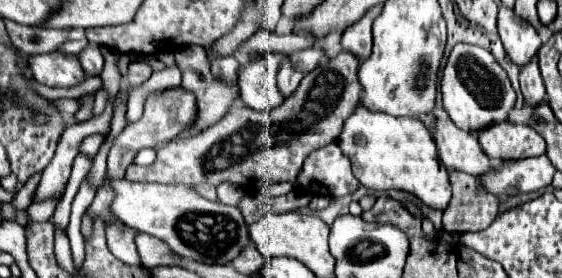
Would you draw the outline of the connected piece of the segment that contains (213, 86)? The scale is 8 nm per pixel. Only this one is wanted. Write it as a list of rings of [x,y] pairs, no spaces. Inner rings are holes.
[[[184,46],[184,48],[174,52],[174,58],[176,58],[176,64],[182,70],[182,86],[192,90],[196,94],[196,102],[198,102],[198,118],[196,118],[196,124],[192,126],[190,132],[198,132],[198,130],[204,130],[204,128],[216,124],[228,112],[232,100],[238,98],[238,84],[236,82],[226,84],[226,82],[216,80],[212,76],[210,62],[208,62],[208,56],[206,56],[202,46]]]

